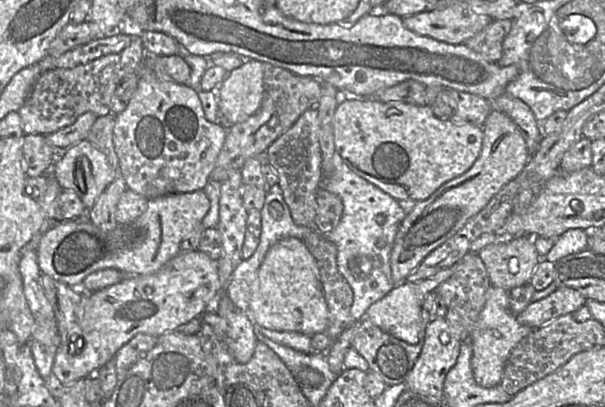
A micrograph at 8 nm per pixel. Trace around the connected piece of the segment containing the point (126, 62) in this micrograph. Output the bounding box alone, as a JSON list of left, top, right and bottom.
[18,34,145,134]

